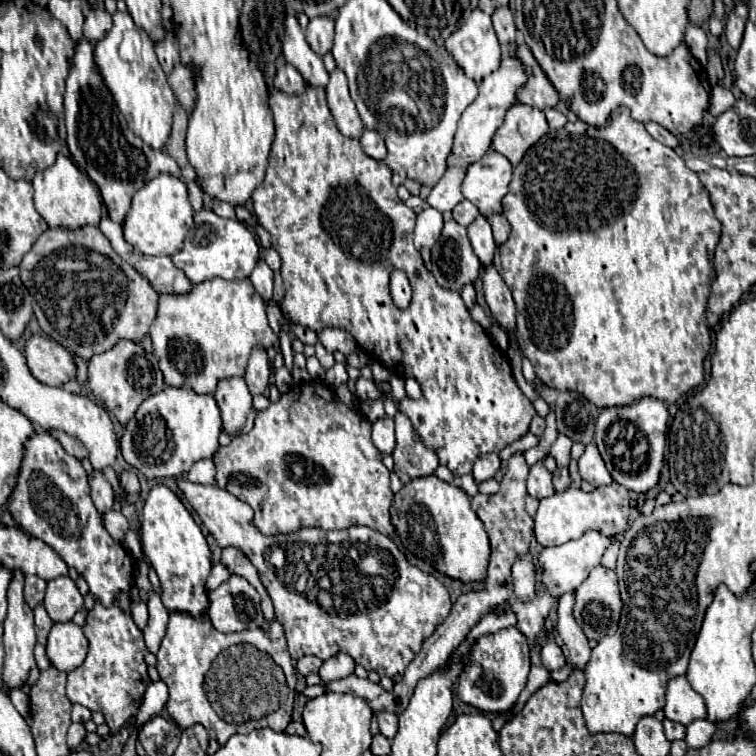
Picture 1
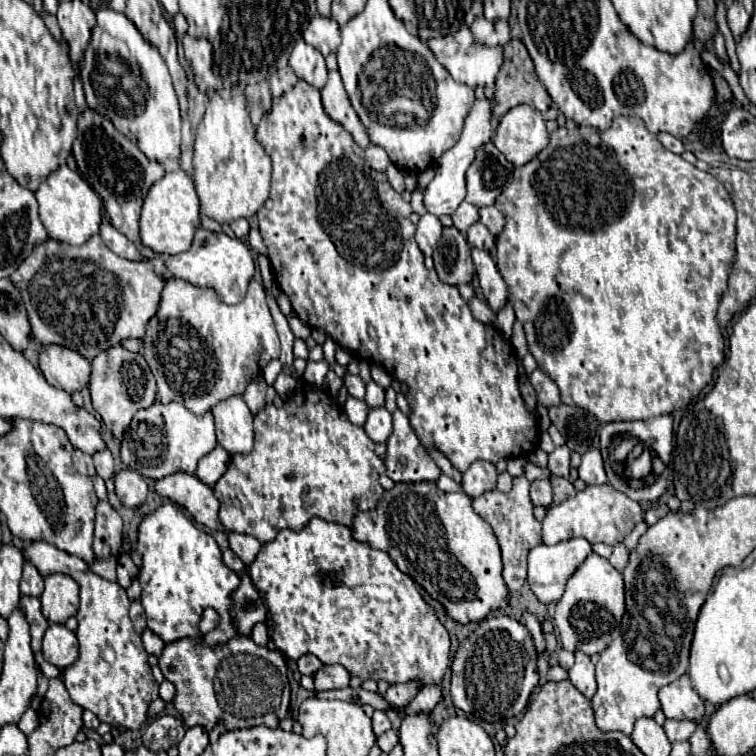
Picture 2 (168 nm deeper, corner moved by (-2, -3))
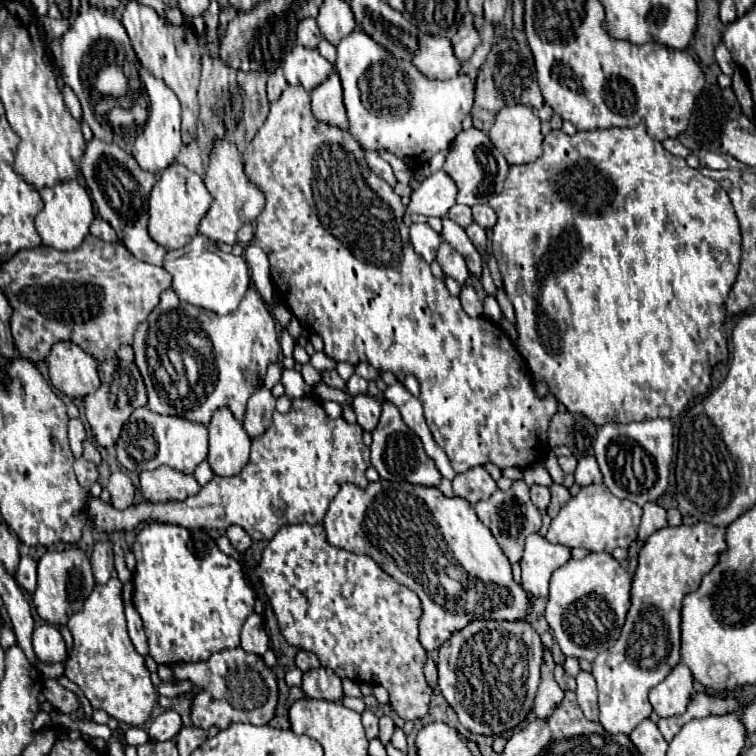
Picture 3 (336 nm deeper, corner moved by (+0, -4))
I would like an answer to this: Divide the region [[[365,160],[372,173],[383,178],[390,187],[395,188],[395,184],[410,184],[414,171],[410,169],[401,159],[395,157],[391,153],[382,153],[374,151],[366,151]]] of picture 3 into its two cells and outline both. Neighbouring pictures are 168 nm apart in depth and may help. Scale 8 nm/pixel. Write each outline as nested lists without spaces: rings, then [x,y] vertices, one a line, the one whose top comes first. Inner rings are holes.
[[[376,150],[366,151],[365,160],[367,160],[372,173],[376,173],[377,176],[383,178],[390,187],[395,188],[395,184],[398,182],[392,165],[390,165],[388,161],[385,161],[385,158],[382,157],[380,152]]]
[[[382,151],[382,157],[392,165],[393,172],[398,183],[410,184],[414,171],[410,169],[401,159],[395,157],[391,153]]]

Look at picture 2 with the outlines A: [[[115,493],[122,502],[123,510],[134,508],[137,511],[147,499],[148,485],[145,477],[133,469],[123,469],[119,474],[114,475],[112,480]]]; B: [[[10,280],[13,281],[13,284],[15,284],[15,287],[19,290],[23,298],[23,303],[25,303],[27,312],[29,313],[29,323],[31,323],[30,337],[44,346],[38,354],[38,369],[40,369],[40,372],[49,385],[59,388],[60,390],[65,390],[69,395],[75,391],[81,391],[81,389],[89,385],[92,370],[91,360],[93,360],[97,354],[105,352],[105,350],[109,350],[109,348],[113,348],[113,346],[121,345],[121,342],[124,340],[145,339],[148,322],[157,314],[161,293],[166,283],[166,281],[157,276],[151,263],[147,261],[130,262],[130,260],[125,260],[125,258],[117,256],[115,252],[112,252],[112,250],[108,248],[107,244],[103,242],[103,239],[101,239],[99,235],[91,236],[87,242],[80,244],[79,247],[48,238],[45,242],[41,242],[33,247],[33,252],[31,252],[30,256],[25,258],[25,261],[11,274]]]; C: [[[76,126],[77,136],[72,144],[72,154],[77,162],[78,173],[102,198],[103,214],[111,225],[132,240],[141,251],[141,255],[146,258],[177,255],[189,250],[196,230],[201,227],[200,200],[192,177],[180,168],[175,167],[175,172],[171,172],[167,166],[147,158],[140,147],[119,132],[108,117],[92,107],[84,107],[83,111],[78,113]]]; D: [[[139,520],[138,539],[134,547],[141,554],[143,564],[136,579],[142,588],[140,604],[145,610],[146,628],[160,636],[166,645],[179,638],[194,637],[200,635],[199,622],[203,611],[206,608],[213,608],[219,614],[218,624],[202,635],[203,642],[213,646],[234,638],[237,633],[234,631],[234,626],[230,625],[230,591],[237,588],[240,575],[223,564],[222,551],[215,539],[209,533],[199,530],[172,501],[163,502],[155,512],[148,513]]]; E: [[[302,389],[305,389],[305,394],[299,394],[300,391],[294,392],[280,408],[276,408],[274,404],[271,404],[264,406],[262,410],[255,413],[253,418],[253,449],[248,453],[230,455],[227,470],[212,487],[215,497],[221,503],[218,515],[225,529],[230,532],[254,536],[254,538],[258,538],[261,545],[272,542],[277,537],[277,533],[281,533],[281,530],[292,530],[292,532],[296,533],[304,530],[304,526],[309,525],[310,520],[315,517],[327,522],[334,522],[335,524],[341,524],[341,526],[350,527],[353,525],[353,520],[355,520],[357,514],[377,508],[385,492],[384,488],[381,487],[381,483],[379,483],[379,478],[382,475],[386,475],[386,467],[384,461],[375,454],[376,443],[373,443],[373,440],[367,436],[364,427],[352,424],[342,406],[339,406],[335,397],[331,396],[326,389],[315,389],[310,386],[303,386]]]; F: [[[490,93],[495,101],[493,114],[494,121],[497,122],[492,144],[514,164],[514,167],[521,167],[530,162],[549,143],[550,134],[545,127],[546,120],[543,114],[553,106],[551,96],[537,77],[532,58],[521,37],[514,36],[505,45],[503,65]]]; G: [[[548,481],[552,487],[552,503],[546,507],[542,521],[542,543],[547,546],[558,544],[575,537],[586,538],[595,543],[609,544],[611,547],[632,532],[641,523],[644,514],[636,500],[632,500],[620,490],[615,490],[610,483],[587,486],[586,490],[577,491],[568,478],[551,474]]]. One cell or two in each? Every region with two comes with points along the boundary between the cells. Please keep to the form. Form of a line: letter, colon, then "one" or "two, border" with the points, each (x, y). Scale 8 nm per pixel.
A: one
B: two, border (44, 346), (51, 343), (64, 345), (80, 353), (90, 361)
C: two, border (168, 169), (146, 192), (141, 202), (137, 223), (140, 243), (155, 255)
D: one
E: one
F: two, border (542, 114), (532, 106), (520, 103), (509, 109), (497, 122)
G: two, border (578, 491), (573, 495), (569, 495), (563, 501), (552, 503)

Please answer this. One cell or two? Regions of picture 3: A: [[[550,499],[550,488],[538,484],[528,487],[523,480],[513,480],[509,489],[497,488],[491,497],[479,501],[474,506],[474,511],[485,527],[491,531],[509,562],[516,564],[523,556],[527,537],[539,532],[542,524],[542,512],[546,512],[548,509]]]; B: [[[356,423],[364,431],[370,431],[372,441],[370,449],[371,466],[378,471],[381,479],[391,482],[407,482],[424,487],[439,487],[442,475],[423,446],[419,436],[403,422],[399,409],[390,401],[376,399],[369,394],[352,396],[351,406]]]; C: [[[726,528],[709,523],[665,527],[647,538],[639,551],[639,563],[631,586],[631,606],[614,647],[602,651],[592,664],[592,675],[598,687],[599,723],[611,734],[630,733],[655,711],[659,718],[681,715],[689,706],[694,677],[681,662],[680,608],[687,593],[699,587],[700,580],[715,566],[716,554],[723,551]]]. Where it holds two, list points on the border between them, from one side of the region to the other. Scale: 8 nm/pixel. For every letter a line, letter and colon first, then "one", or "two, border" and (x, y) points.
A: two, border (530, 487), (529, 498), (541, 512)
B: two, border (379, 399), (378, 422), (372, 431)
C: two, border (680, 662), (647, 694), (648, 703), (653, 710)

